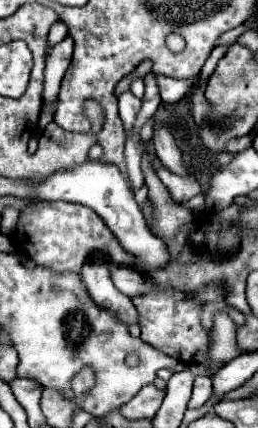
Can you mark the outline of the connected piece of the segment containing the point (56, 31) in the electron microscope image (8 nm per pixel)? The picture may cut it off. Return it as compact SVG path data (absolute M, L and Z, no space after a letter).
M57 21L57 23L51 27L51 31L49 31L49 37L47 37L47 49L55 47L57 43L61 43L61 41L65 39L65 35L67 35L67 27L65 27L61 21Z

